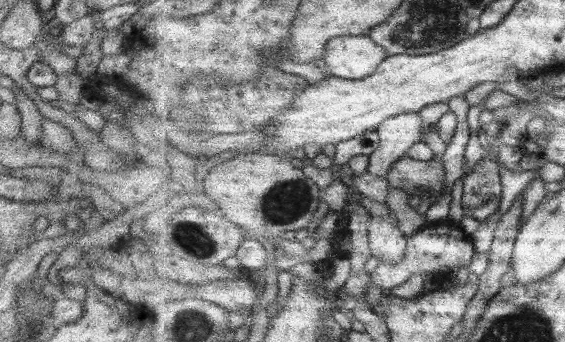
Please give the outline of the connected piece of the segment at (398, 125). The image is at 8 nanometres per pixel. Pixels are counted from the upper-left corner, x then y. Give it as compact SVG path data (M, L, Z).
M420 112L401 114L387 119L377 130L381 137L380 149L371 157L369 172L388 178L392 167L407 157L408 152L423 141L427 124Z

